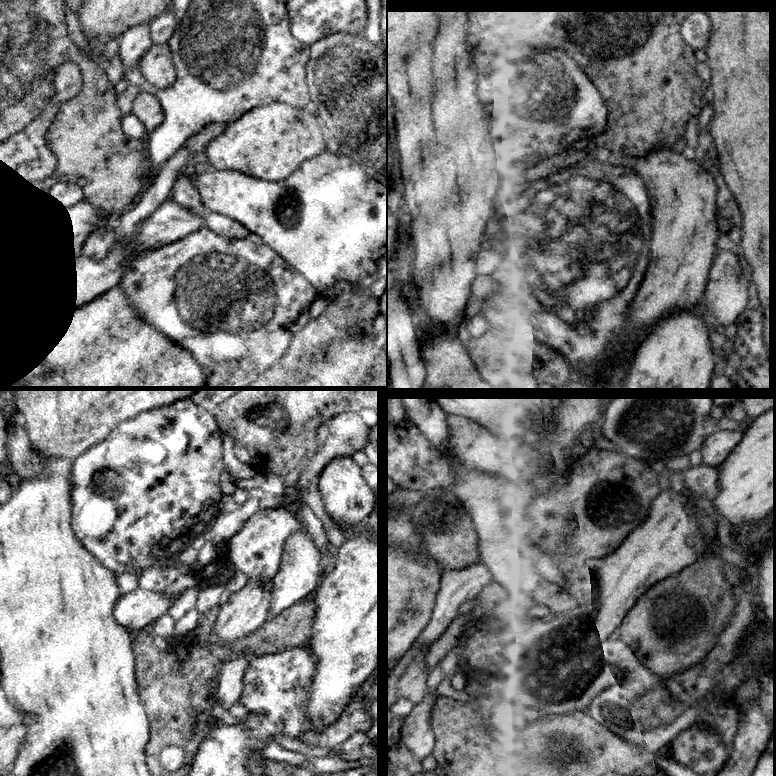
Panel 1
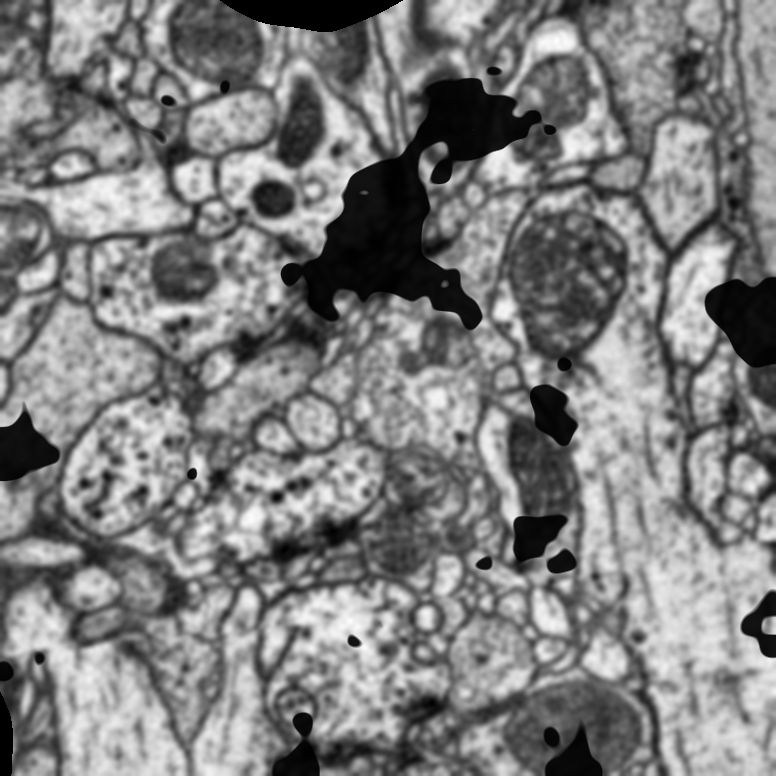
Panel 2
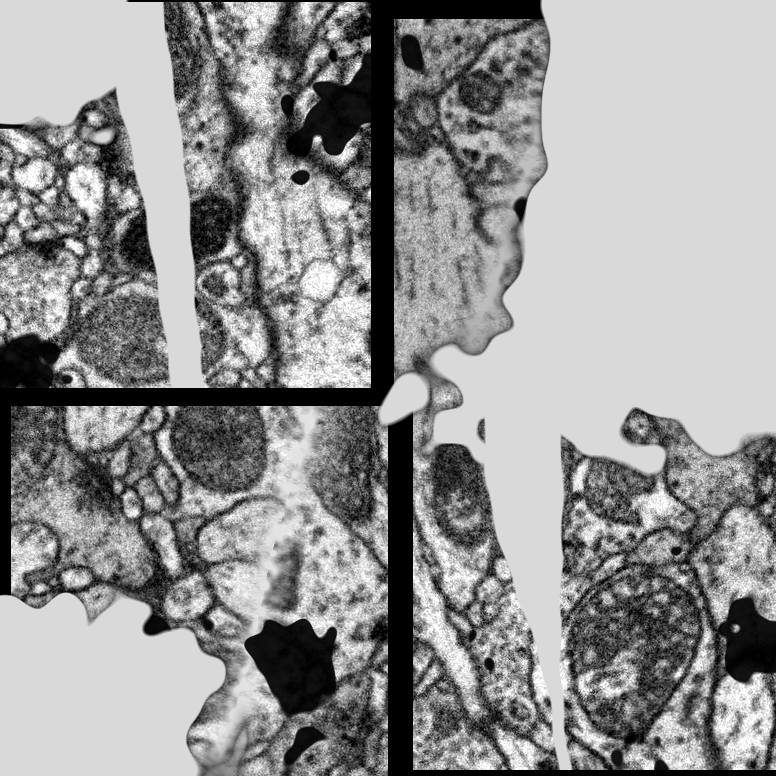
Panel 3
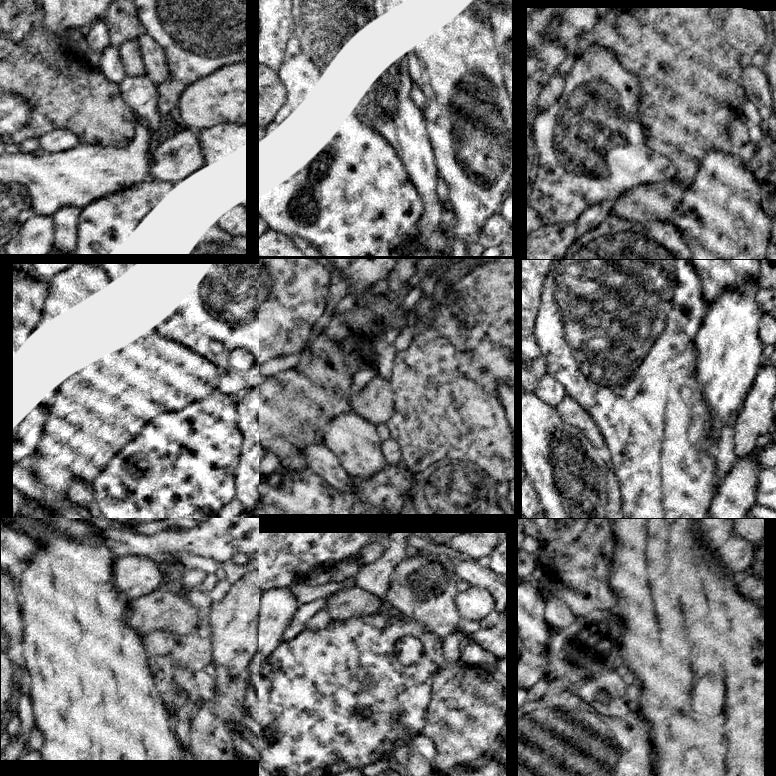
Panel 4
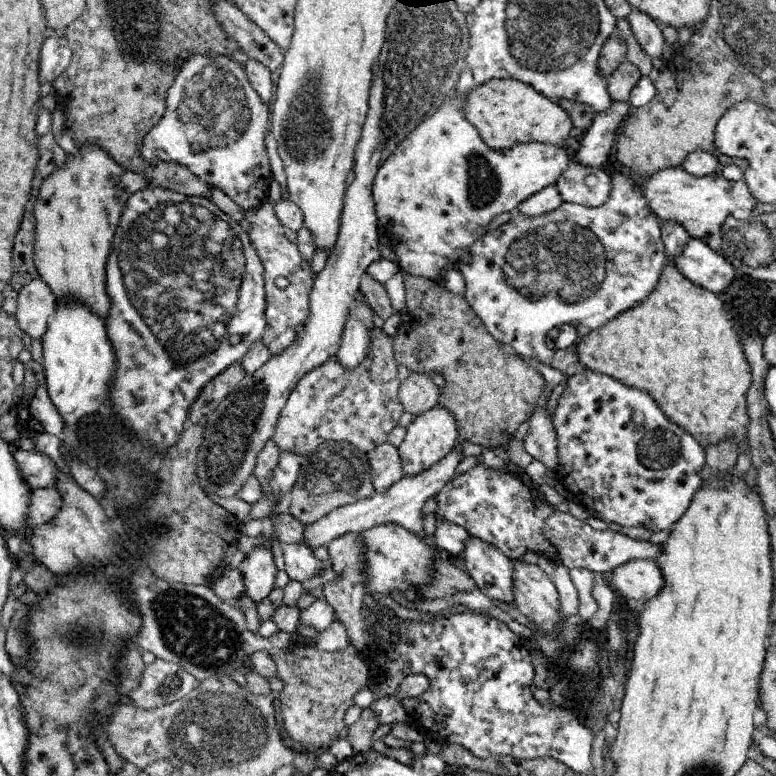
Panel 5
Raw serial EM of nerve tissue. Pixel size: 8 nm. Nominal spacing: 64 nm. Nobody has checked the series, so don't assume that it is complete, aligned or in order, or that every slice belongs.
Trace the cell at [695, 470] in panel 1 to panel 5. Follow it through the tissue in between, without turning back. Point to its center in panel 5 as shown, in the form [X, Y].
[45, 503]

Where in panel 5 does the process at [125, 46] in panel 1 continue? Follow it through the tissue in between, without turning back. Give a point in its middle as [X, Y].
[647, 34]

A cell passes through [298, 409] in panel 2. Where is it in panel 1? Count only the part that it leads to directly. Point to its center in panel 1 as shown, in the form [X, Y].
[349, 498]

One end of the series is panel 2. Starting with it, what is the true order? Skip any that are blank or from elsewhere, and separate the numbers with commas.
2, 4, 3, 5, 1

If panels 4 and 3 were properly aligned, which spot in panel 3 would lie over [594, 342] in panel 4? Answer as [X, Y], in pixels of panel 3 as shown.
[607, 692]

